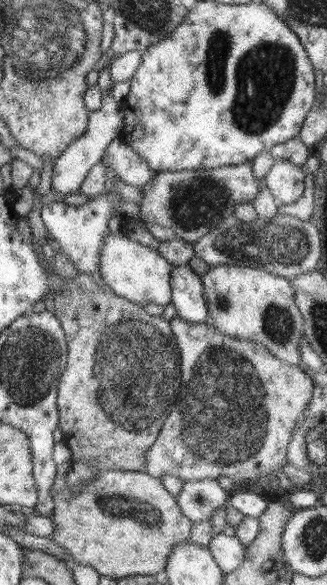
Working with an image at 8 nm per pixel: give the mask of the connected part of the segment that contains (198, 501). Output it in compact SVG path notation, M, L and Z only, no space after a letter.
M213 479L186 481L176 502L193 522L208 521L218 508L228 504L229 492Z

